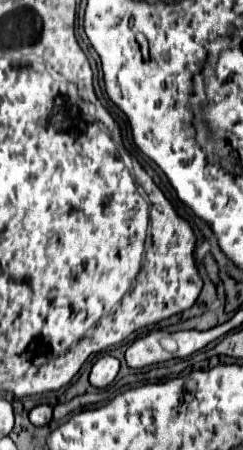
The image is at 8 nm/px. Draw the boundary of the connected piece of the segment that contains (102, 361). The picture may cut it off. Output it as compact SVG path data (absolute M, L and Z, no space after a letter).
M105 354L93 364L89 382L91 382L93 388L105 388L115 380L117 372L119 372L119 360L109 356L109 354Z

